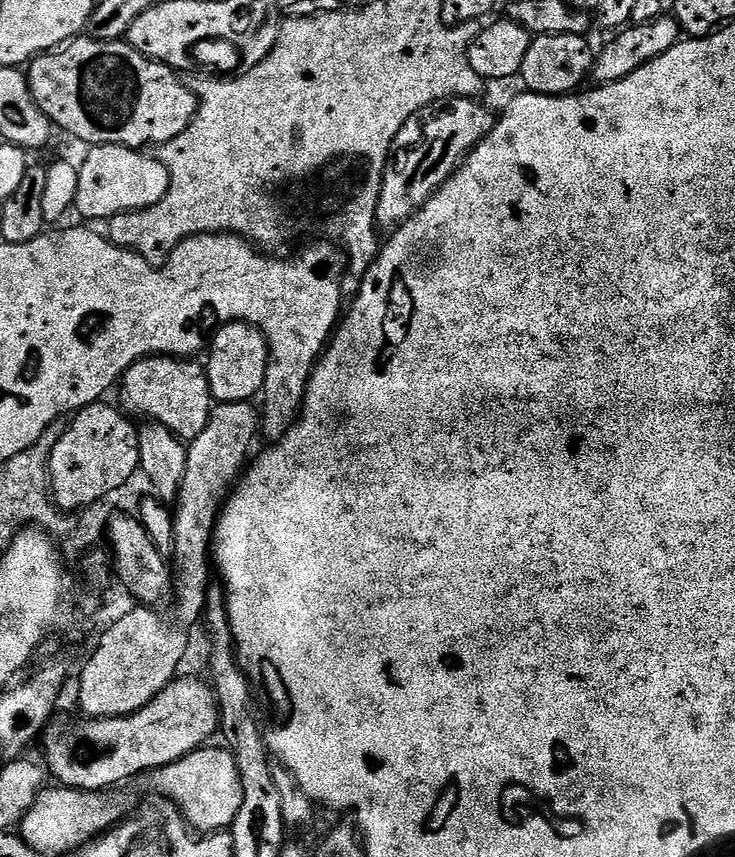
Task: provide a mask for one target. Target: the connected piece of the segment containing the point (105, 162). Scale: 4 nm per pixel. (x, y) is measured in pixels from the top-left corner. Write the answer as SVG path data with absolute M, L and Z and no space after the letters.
M97 144L89 147L87 152L84 164L79 165L80 177L74 208L88 220L107 222L124 212L138 212L154 206L172 186L166 166L155 155L124 148L121 144Z

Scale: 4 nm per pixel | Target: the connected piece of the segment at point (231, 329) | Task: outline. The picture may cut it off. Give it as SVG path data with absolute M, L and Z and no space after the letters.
M237 322L226 324L216 329L207 349L208 385L212 391L213 401L222 404L248 402L251 396L261 395L265 387L266 366L268 365L268 343L262 333L251 324Z

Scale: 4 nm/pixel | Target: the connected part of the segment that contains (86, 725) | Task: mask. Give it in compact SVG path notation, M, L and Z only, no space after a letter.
M183 676L172 679L146 707L128 716L57 719L49 723L47 771L51 775L53 772L65 788L103 792L205 747L211 741L208 739L217 735L220 707L207 679Z

